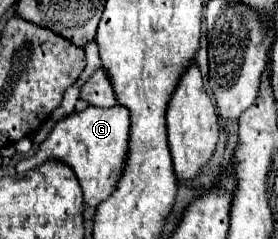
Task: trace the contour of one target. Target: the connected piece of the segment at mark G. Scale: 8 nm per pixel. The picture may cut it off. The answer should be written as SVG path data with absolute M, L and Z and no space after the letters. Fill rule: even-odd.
M120 104L112 108L88 106L86 110L72 112L70 116L56 122L52 132L38 146L36 156L32 160L18 162L16 172L24 174L26 170L40 166L46 158L60 160L74 170L82 186L86 204L98 206L100 202L104 202L104 198L110 198L110 194L116 188L116 182L124 172L128 160L128 140L130 140L130 112L124 106Z

